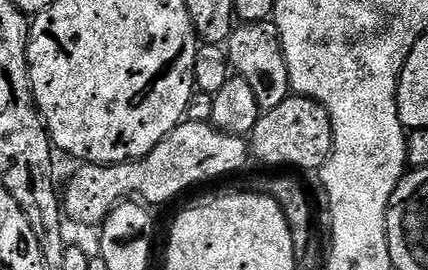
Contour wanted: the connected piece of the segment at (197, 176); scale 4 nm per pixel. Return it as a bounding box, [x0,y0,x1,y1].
[62,119,250,227]

